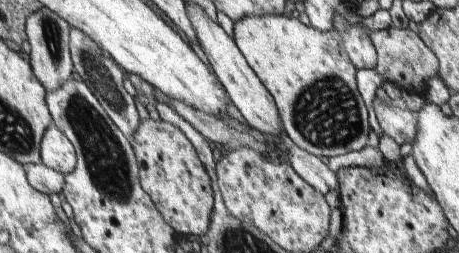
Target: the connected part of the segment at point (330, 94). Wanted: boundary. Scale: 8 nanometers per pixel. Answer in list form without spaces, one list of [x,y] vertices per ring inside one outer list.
[[[250,16],[234,23],[236,46],[259,76],[260,82],[275,99],[285,134],[291,142],[316,157],[330,159],[353,151],[360,151],[368,143],[368,112],[356,86],[356,68],[342,48],[340,34],[336,30],[320,32],[305,26],[300,20],[288,16]]]

